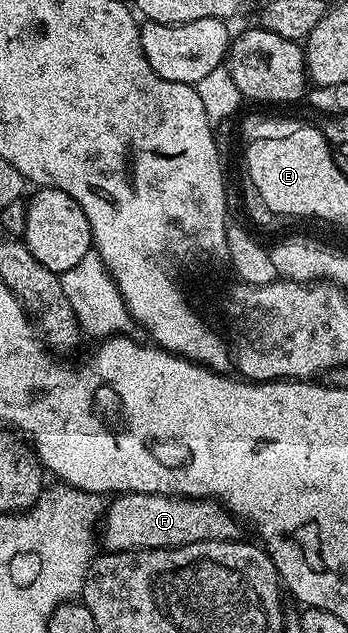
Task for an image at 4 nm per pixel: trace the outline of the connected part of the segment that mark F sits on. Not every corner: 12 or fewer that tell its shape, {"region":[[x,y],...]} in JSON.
{"region":[[123,493],[101,518],[112,553],[232,541],[213,499]]}

